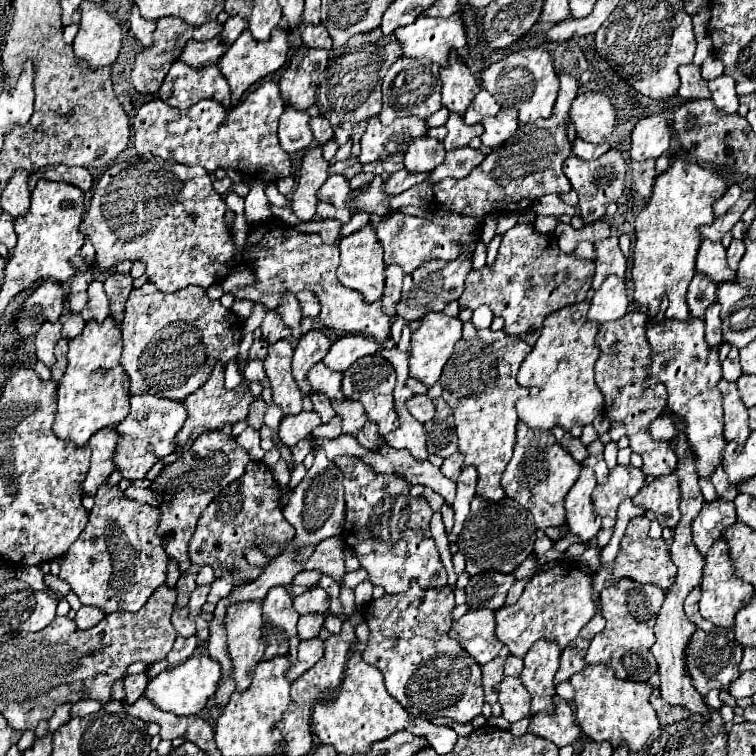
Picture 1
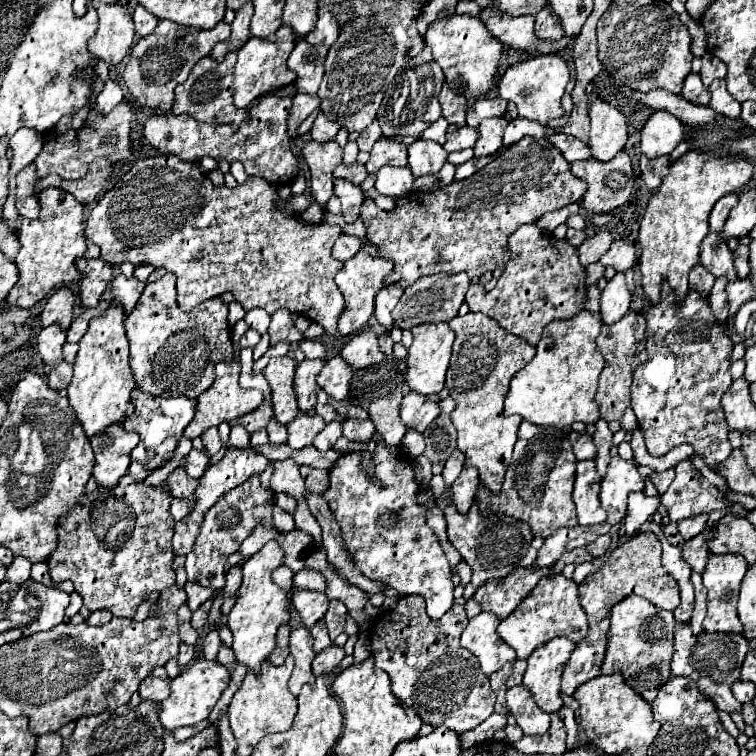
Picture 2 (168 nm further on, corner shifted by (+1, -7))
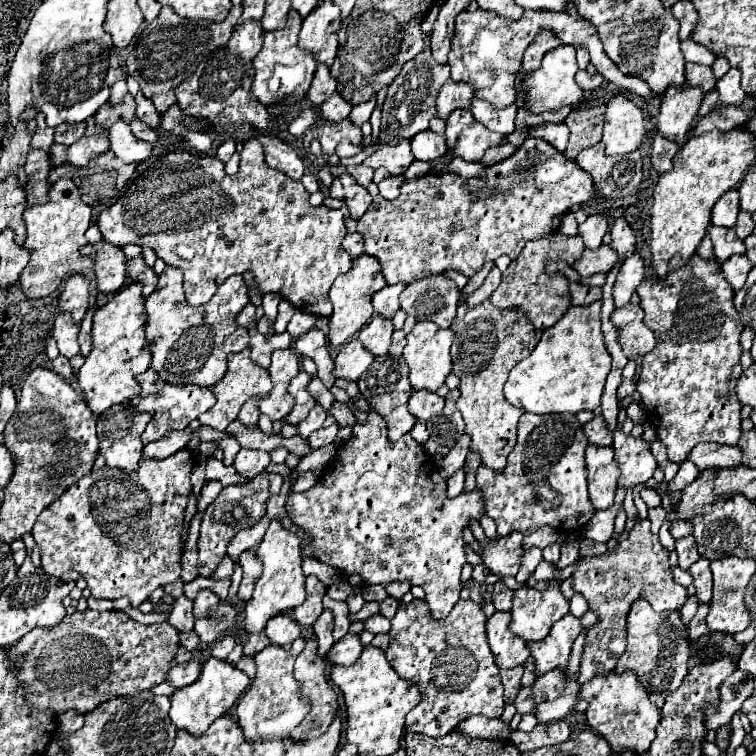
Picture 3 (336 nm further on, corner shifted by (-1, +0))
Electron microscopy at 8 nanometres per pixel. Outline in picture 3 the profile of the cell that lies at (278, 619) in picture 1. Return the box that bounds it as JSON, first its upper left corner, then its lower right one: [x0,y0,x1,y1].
[287,640,339,742]

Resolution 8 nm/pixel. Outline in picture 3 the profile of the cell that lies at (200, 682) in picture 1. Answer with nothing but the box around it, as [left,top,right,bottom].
[169,658,251,736]

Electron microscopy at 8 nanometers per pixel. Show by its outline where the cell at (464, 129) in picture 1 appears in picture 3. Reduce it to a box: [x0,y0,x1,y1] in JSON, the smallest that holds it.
[445,110,475,148]

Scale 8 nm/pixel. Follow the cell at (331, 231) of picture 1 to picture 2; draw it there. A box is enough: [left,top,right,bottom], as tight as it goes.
[333,233,363,261]

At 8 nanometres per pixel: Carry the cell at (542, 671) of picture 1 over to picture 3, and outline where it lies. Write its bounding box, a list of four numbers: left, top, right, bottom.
[527,614,583,676]

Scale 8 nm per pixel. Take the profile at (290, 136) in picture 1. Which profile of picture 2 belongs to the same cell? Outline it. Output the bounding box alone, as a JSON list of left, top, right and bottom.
[287,93,319,141]

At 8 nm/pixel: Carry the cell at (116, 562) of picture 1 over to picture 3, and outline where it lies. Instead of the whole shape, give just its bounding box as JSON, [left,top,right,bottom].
[31,448,195,608]

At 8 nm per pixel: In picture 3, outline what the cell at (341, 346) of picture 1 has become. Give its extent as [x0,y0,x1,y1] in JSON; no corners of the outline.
[359,316,393,356]

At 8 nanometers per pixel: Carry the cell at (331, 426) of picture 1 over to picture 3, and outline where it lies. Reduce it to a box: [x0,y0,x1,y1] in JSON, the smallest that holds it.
[307,424,339,450]

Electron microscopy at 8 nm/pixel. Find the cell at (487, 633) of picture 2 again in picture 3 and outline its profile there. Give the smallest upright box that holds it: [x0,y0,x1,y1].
[487,612,531,668]

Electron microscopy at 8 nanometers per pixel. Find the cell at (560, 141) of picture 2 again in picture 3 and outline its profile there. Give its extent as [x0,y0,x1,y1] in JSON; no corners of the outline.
[527,124,569,152]

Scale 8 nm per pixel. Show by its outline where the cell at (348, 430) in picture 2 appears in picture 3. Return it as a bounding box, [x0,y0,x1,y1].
[329,402,357,426]

